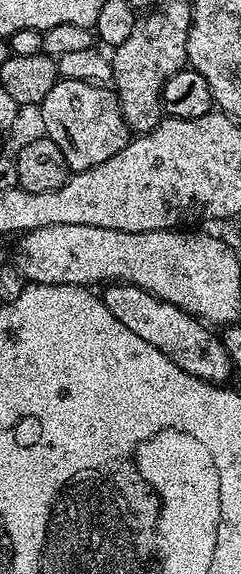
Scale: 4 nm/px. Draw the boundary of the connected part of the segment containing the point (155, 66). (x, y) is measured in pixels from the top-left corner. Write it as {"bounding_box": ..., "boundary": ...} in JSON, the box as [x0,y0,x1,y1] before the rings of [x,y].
{"bounding_box":[111,22,179,134],"boundary":[[[137,22],[134,30],[130,30],[130,38],[122,42],[111,53],[112,79],[111,87],[116,93],[116,100],[120,103],[120,114],[125,125],[133,128],[133,133],[143,134],[153,132],[165,119],[164,103],[160,95],[164,84],[179,70],[176,62],[169,62],[156,48],[158,38],[152,28],[148,29],[144,22]]]}

